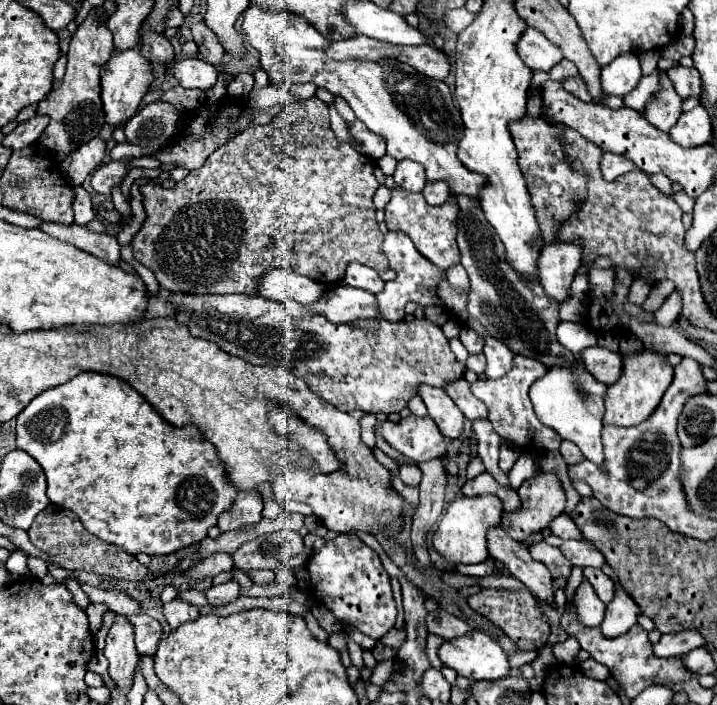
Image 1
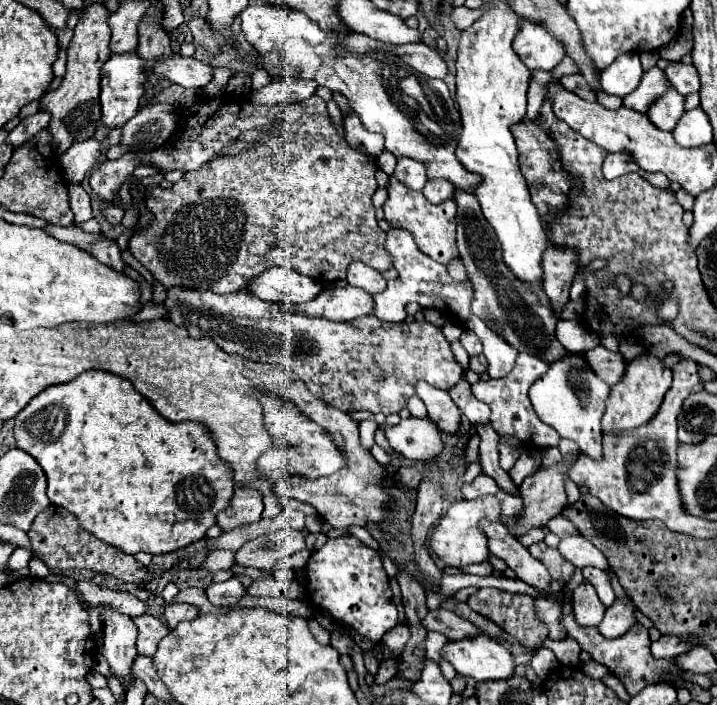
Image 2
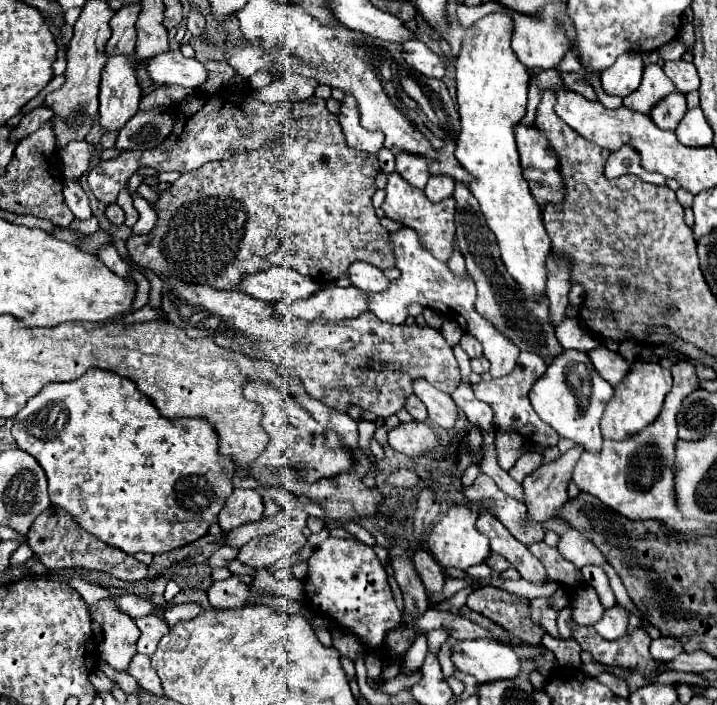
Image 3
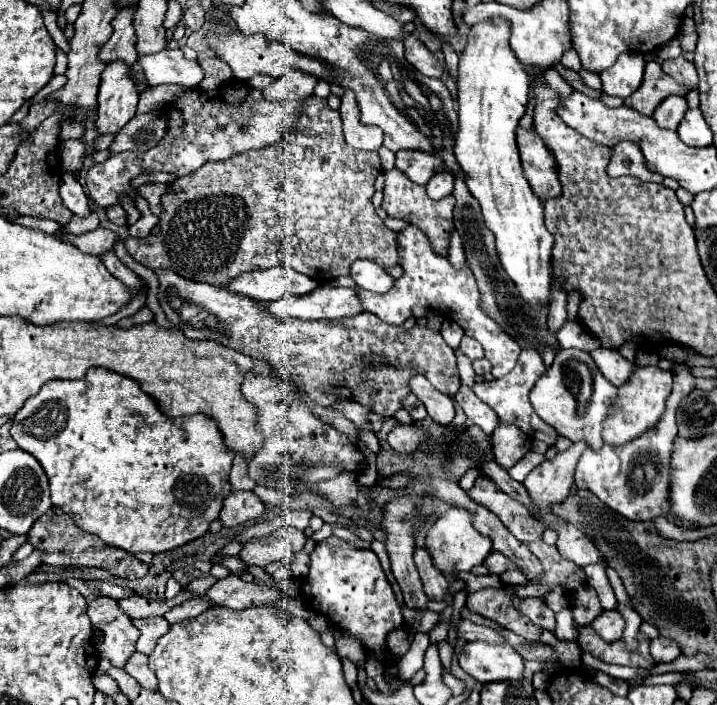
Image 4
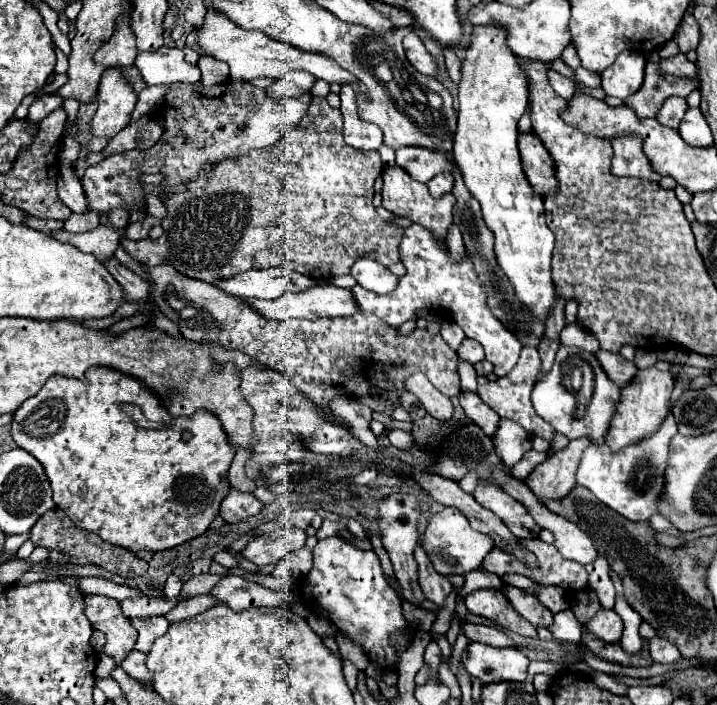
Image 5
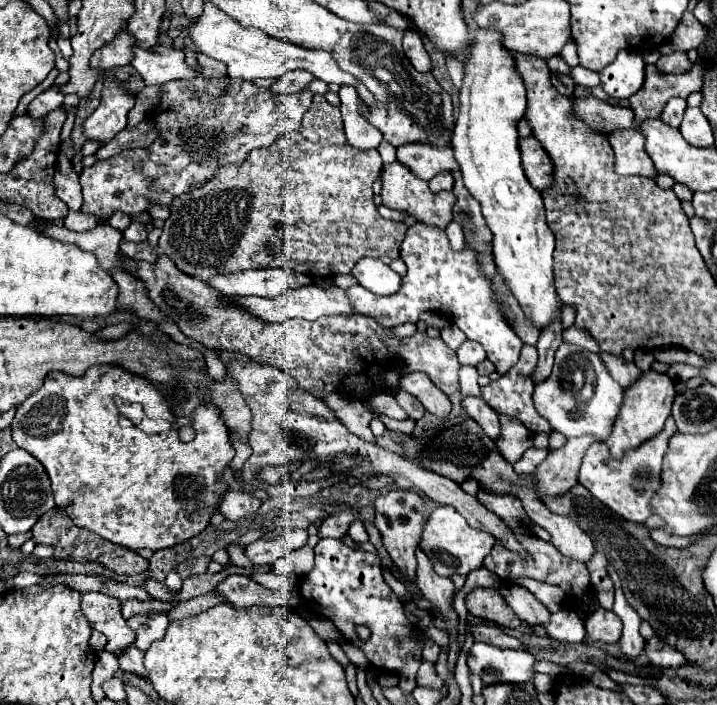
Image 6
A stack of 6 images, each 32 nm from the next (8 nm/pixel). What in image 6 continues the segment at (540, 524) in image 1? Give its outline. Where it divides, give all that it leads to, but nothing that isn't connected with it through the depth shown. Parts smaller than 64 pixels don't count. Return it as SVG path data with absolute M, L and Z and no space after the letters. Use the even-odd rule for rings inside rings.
M594 436L570 438L564 448L550 450L548 458L536 468L536 492L540 496L566 494L578 484L578 468L584 452L594 442Z

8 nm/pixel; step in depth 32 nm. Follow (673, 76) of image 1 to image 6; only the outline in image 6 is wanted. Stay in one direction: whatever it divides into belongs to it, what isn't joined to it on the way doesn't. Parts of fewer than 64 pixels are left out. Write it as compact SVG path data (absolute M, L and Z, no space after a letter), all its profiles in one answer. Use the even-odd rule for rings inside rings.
M674 52L670 56L660 56L656 66L662 74L684 74L684 72L692 70L692 62L688 60L688 56L684 52Z

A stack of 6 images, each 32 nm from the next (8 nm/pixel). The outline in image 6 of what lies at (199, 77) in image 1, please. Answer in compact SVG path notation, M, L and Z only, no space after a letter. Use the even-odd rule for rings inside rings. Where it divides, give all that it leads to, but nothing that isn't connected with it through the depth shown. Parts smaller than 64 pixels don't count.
M134 46L132 66L140 72L144 84L160 84L160 86L170 80L192 80L198 74L184 62L182 50L166 46L156 46L150 50Z

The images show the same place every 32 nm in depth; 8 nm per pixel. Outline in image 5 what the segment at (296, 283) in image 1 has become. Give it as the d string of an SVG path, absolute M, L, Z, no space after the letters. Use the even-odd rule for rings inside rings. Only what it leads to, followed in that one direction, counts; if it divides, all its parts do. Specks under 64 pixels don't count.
M276 266L268 270L248 270L236 274L234 278L220 280L214 286L220 290L242 296L242 298L262 298L262 300L276 300L288 292L300 292L316 286L316 280L294 272L286 266Z

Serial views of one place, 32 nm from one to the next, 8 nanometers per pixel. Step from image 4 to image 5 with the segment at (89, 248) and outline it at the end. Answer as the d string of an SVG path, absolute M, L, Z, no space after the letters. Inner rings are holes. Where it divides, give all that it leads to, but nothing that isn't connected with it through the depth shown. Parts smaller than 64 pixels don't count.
M98 226L96 230L90 230L84 234L70 234L66 230L56 230L52 232L52 236L58 238L60 242L74 244L82 252L94 254L100 262L106 262L110 256L114 256L116 242L120 242L120 234L108 226Z

